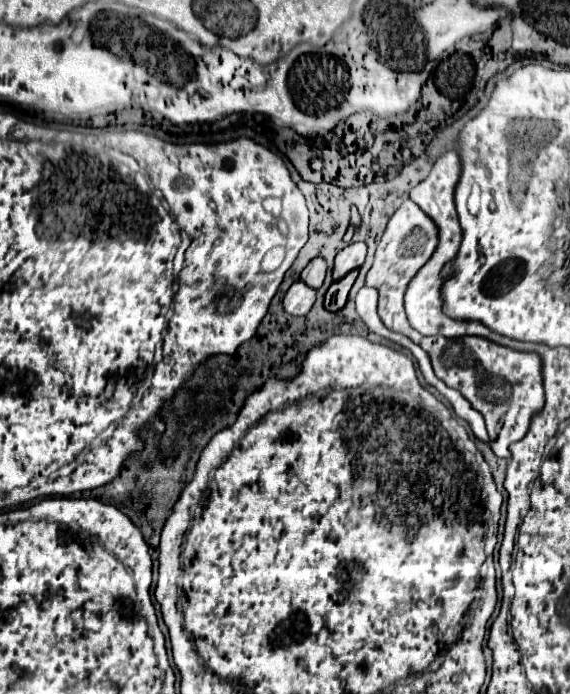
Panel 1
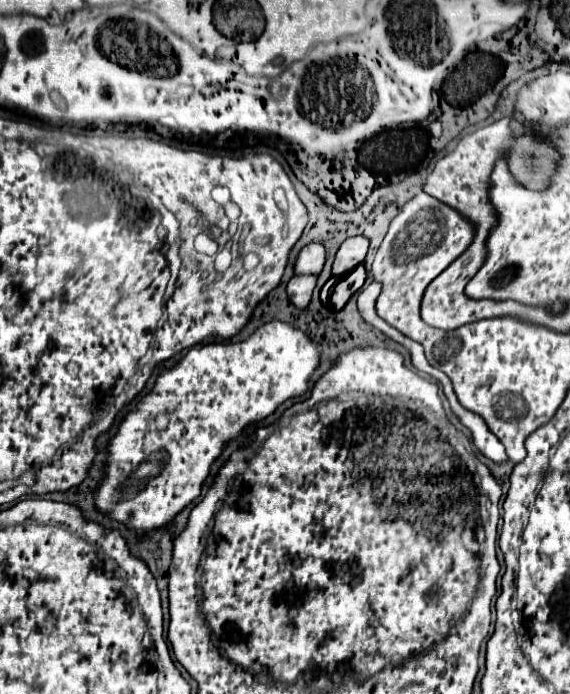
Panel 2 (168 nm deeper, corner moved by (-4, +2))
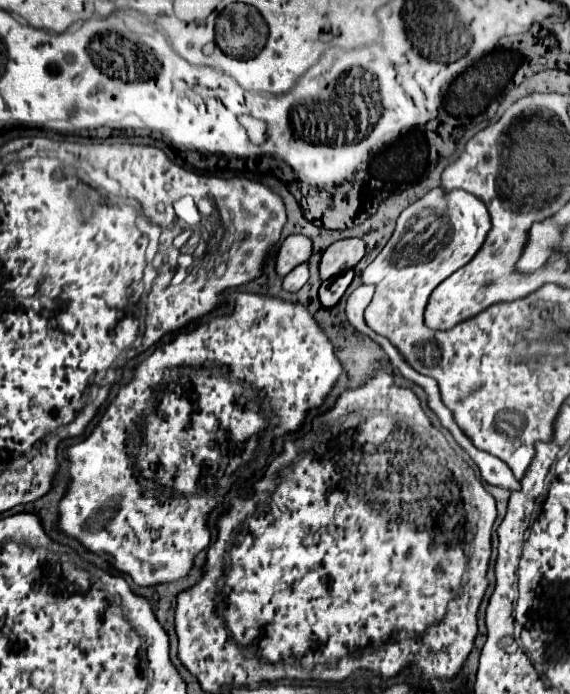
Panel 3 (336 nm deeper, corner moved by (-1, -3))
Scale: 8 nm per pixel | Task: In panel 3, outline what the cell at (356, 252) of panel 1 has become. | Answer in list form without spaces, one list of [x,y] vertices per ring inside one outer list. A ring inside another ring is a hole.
[[[340,239],[332,243],[320,257],[320,279],[330,279],[346,269],[356,267],[364,253],[366,243],[362,239]]]

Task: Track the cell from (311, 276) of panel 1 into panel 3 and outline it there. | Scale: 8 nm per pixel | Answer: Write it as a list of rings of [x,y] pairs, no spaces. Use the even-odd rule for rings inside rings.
[[[288,235],[276,251],[276,273],[288,275],[298,263],[306,263],[312,255],[312,241],[304,235]]]

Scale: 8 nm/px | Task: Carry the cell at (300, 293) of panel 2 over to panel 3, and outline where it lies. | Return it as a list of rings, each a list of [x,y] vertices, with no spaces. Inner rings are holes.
[[[300,263],[300,265],[296,265],[296,267],[284,277],[282,287],[284,287],[284,291],[294,293],[294,291],[298,291],[306,281],[308,281],[308,265],[306,265],[306,263]]]

